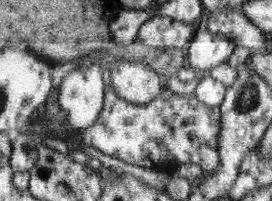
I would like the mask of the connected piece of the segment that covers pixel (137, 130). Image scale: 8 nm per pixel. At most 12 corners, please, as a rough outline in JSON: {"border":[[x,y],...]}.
{"border":[[164,87],[139,105],[105,88],[95,127],[41,115],[61,138],[155,170],[219,166],[221,108]]}

